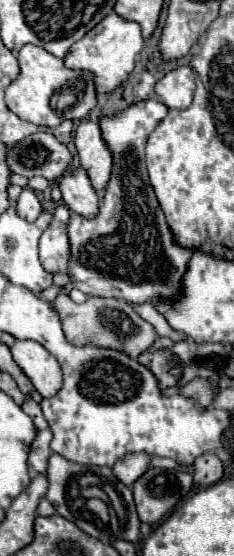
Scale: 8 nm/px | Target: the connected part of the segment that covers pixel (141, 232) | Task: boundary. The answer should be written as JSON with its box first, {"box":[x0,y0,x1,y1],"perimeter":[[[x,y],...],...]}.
{"box":[68,99,192,303],"perimeter":[[[146,99],[130,105],[126,111],[100,119],[102,135],[114,155],[112,179],[100,203],[96,219],[70,215],[70,265],[68,277],[76,289],[86,295],[114,297],[128,303],[176,301],[182,293],[182,277],[192,257],[192,249],[180,247],[166,223],[154,189],[148,181],[144,147],[148,135],[166,117],[168,107],[158,99]]]}

